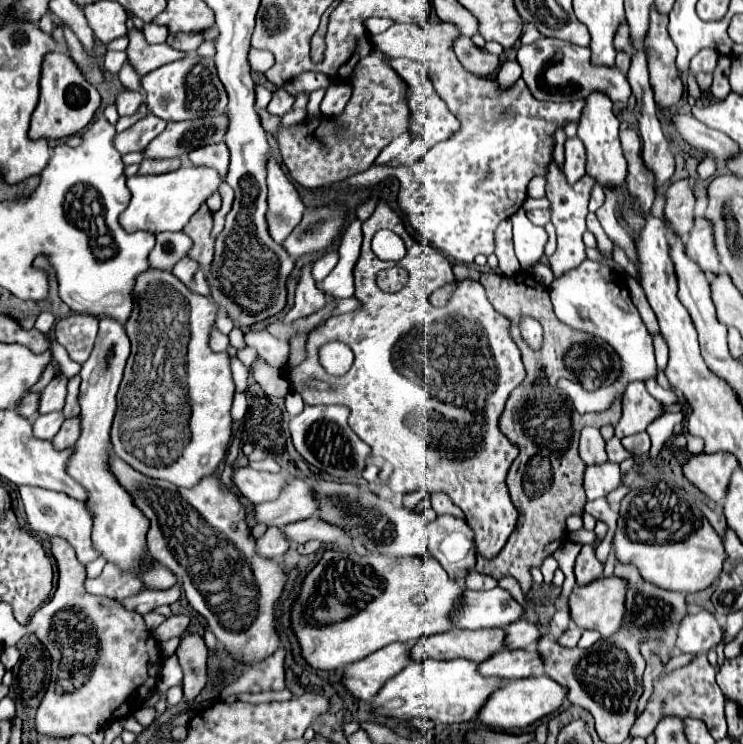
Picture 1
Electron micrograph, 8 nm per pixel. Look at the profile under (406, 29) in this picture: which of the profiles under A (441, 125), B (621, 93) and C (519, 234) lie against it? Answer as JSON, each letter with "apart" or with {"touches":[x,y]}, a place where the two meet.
{"A":{"touches":[436,94]},"B":{"touches":[545,100]},"C":{"touches":[515,212]}}

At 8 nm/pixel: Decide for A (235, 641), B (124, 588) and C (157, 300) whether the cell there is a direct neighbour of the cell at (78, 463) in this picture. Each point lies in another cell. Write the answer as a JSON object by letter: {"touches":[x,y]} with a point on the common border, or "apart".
{"A":{"touches":[132,501]},"B":{"touches":[120,567]},"C":{"touches":[119,386]}}

